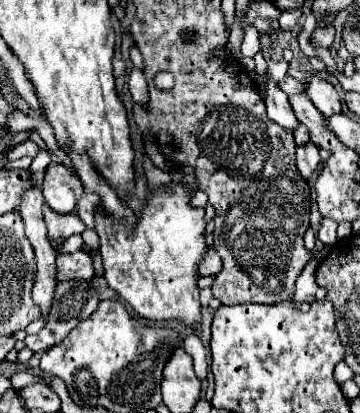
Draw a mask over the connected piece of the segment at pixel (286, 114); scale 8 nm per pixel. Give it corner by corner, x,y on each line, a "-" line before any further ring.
265,73
265,75
255,75
255,79
265,87
265,93
267,93
267,95
265,95
267,117
269,117
273,123
281,125
283,129
295,131
297,125
299,125
299,119
295,117
295,113
293,113
293,109
291,109
291,105
289,105
287,95
277,87
275,81
271,81
271,79
267,77
267,73

